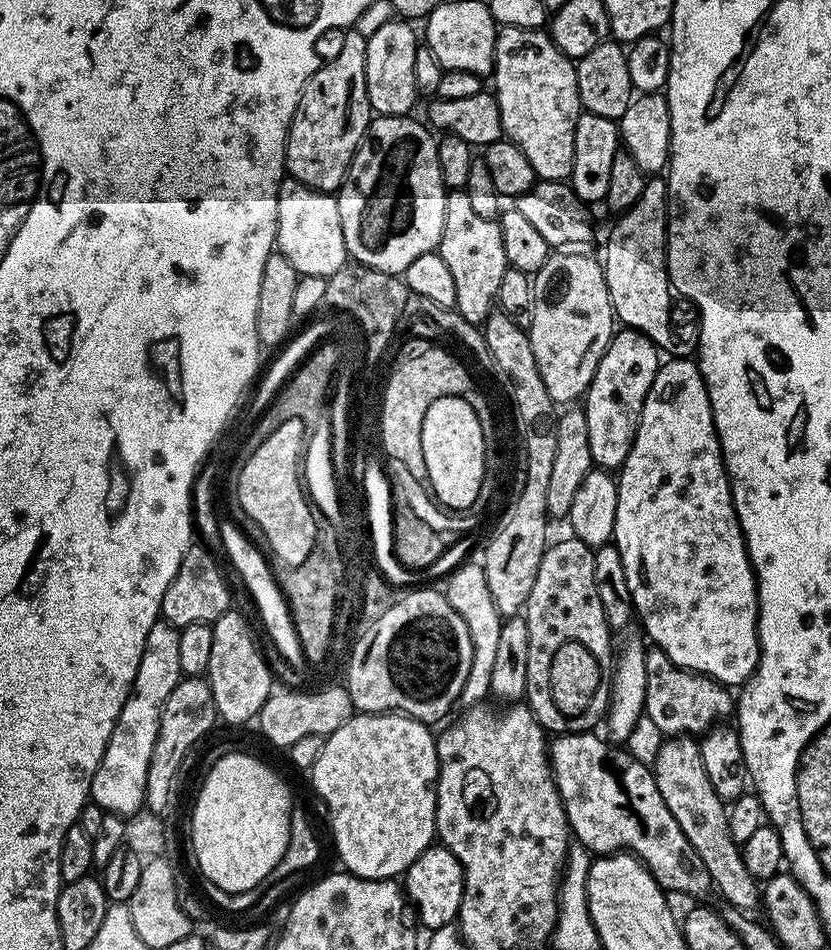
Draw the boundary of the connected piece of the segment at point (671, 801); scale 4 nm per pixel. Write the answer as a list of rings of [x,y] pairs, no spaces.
[[[668,738],[663,742],[665,744],[657,750],[656,761],[651,761],[650,767],[652,775],[656,778],[658,794],[662,794],[662,802],[666,802],[666,810],[674,814],[674,822],[682,826],[682,834],[686,834],[698,858],[702,858],[702,866],[706,866],[712,879],[712,887],[717,893],[720,891],[721,898],[725,900],[723,903],[745,914],[751,913],[753,911],[751,908],[759,909],[762,904],[761,881],[755,880],[746,870],[746,864],[740,853],[741,845],[735,844],[728,832],[728,808],[714,790],[714,786],[710,786],[710,778],[706,778],[706,766],[702,766],[699,743],[692,738]]]

